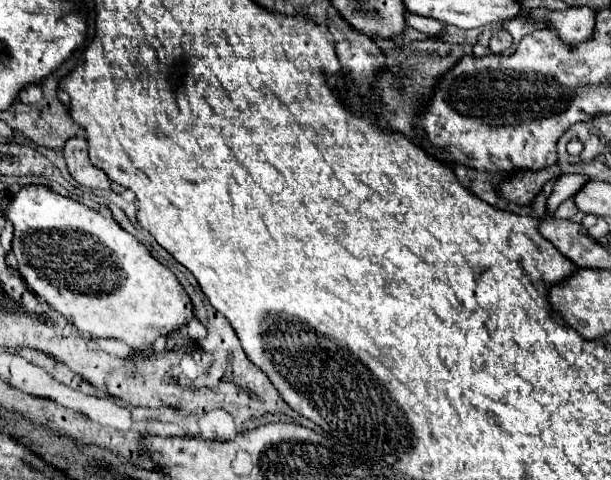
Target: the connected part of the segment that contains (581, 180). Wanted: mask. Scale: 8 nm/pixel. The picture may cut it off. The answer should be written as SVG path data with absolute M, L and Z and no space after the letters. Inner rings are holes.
M563 174L558 177L549 197L549 209L557 209L559 203L573 197L588 180L581 174Z

